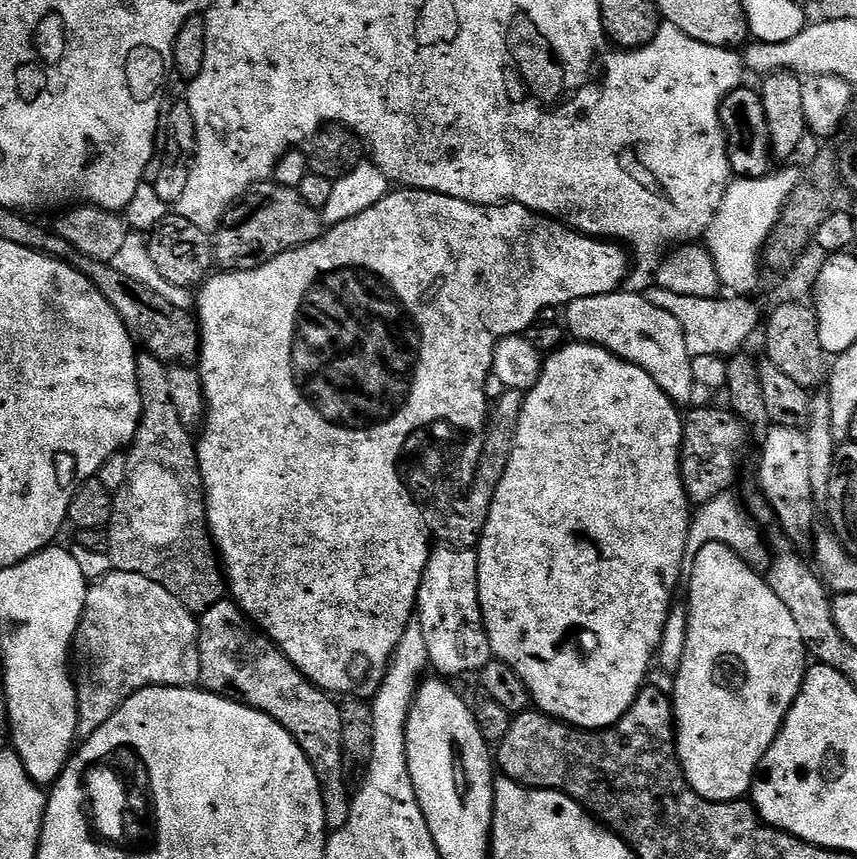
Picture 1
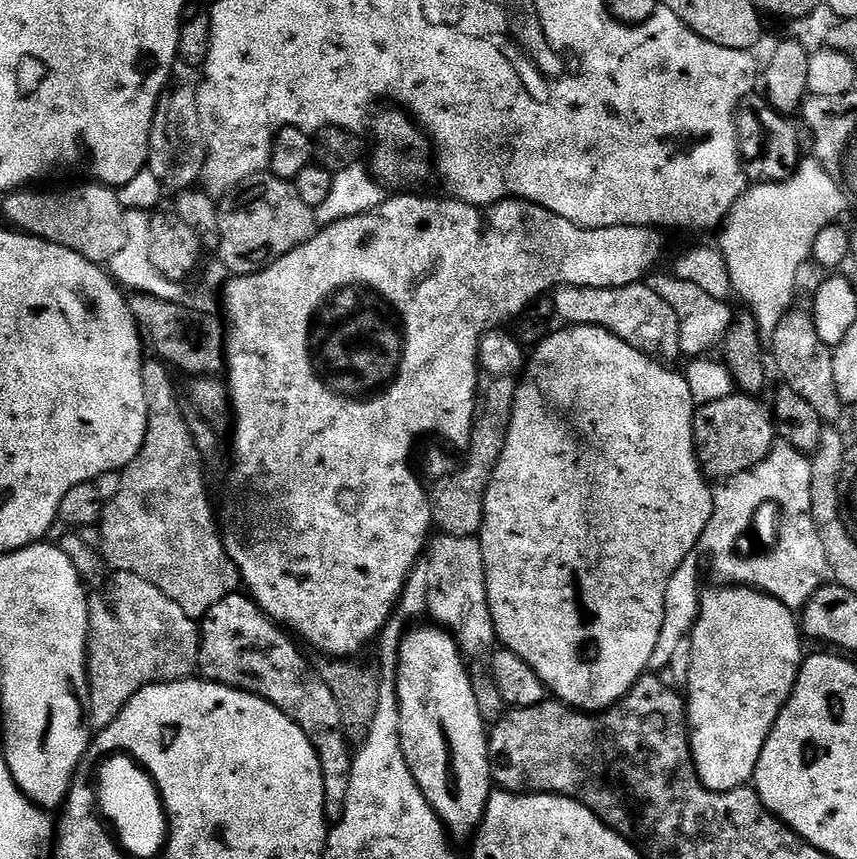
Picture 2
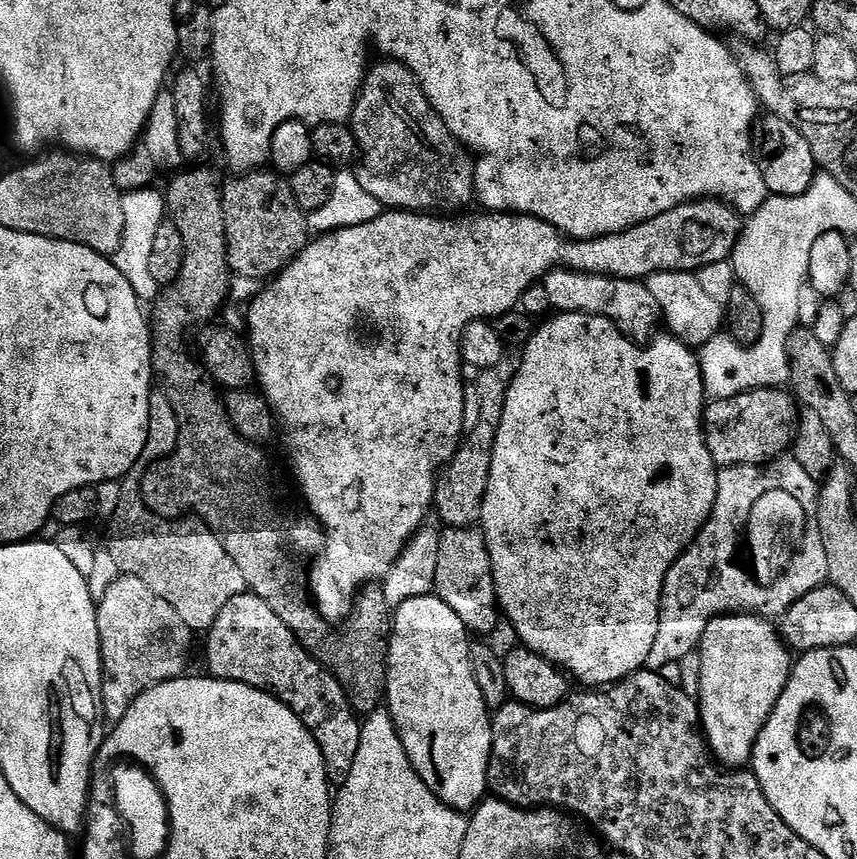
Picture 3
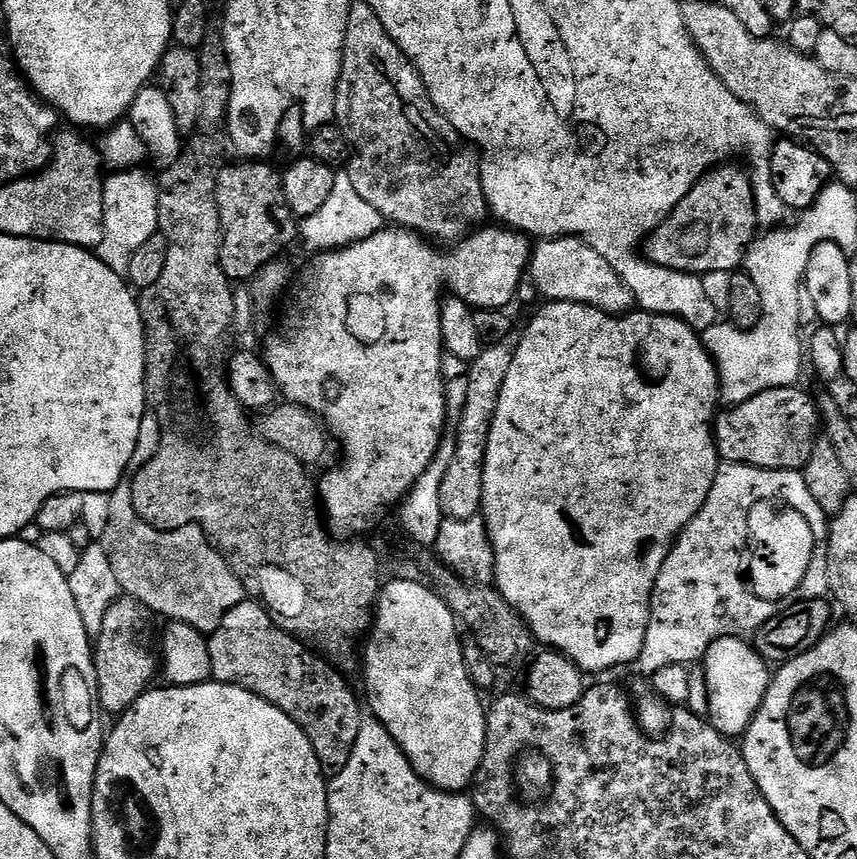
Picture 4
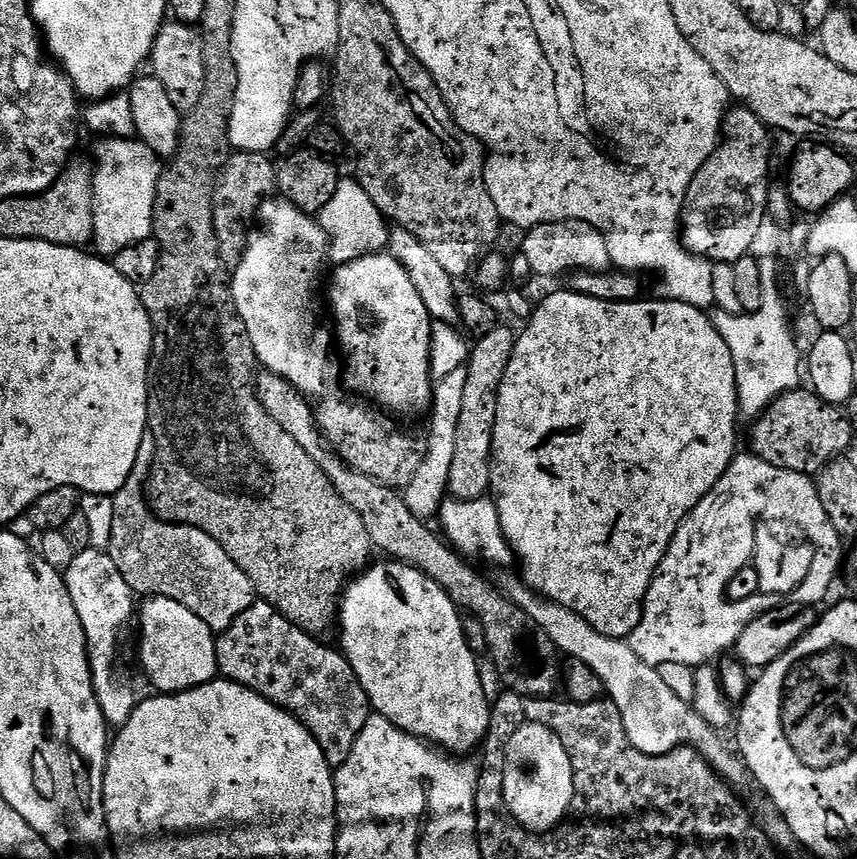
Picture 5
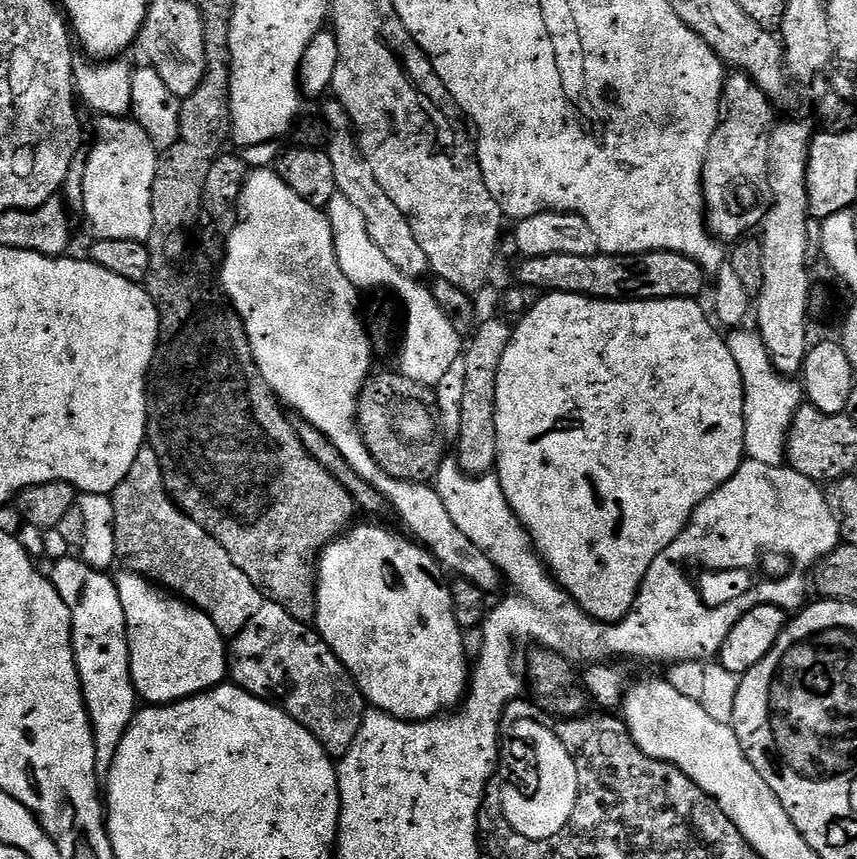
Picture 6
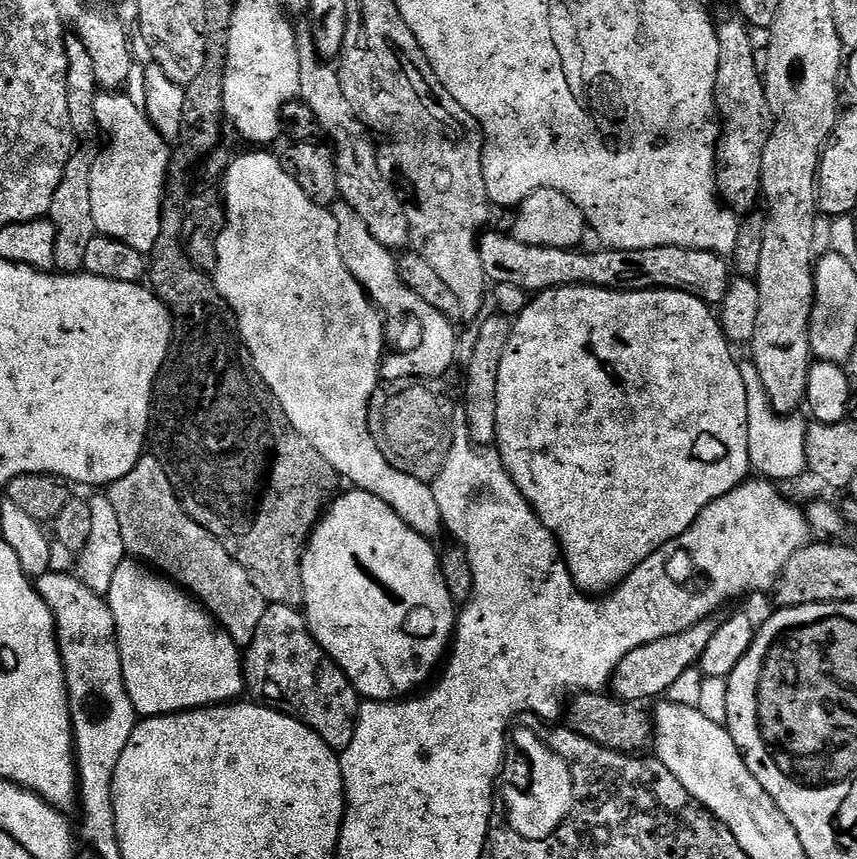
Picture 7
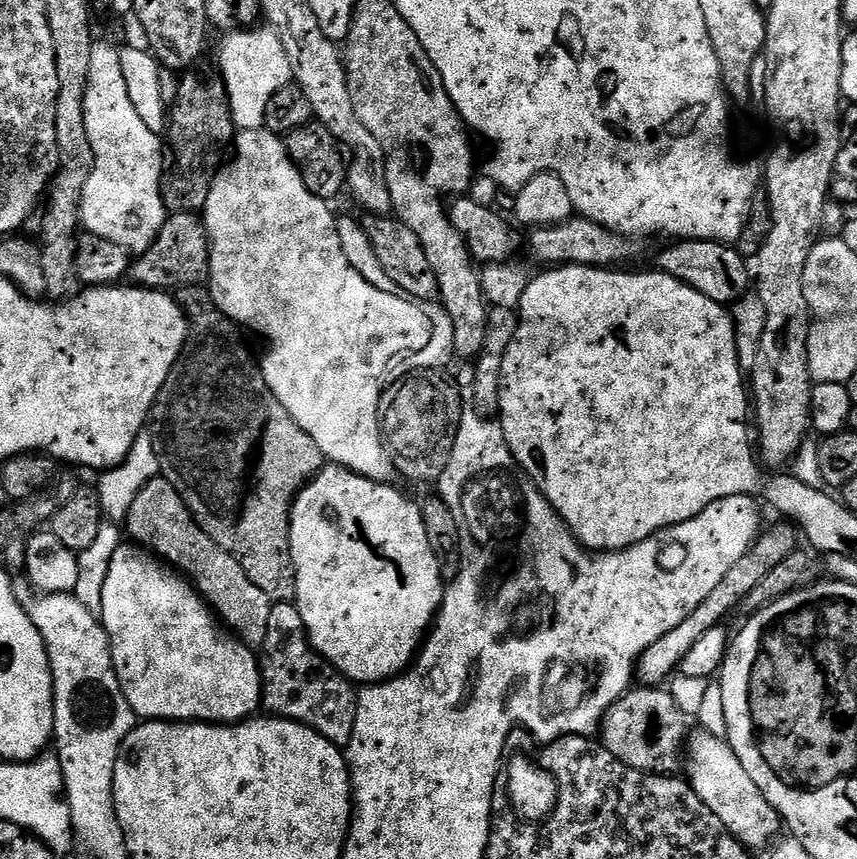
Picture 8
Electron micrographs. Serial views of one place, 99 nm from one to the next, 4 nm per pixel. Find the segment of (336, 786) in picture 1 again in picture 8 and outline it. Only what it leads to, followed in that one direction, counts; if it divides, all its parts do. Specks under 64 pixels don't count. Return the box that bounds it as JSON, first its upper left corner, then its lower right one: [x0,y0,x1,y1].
[259,602,357,746]

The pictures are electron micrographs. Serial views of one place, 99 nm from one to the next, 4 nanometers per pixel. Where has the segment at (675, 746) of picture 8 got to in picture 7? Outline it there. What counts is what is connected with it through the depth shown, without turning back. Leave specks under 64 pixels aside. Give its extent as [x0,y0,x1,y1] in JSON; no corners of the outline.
[567,691,654,754]

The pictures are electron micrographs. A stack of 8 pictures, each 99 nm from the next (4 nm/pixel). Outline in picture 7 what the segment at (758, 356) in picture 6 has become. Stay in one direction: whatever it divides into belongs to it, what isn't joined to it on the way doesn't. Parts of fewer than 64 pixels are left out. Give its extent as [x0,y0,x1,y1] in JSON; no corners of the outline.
[741,363,808,482]

